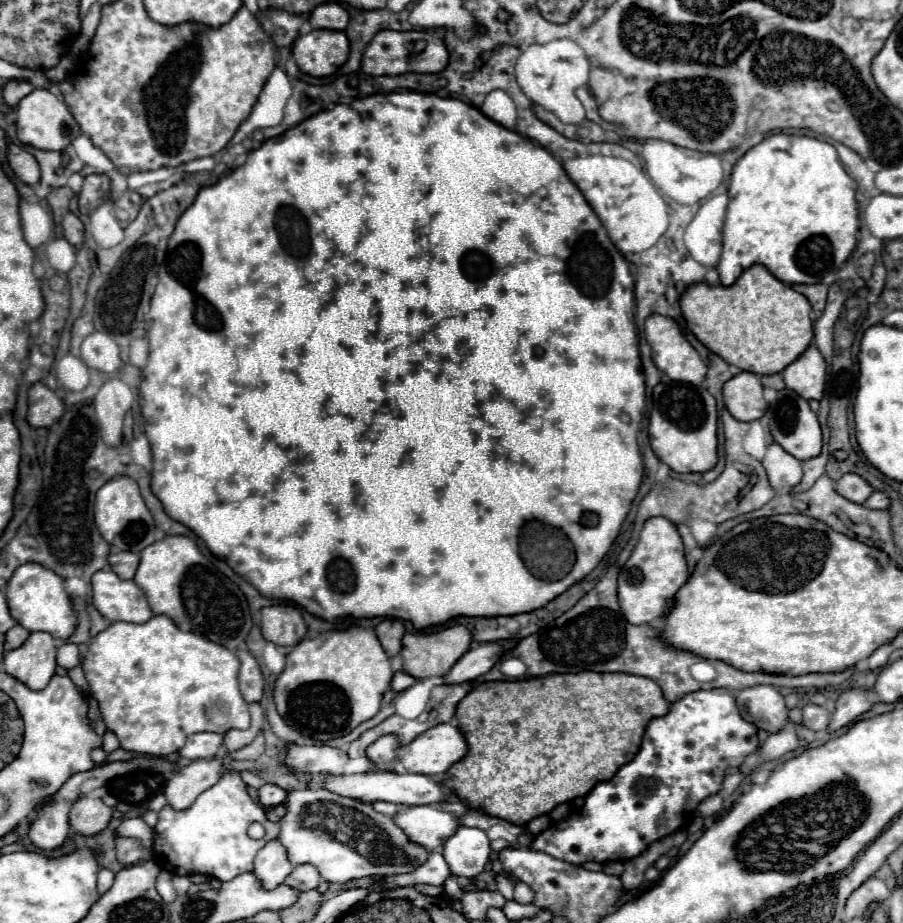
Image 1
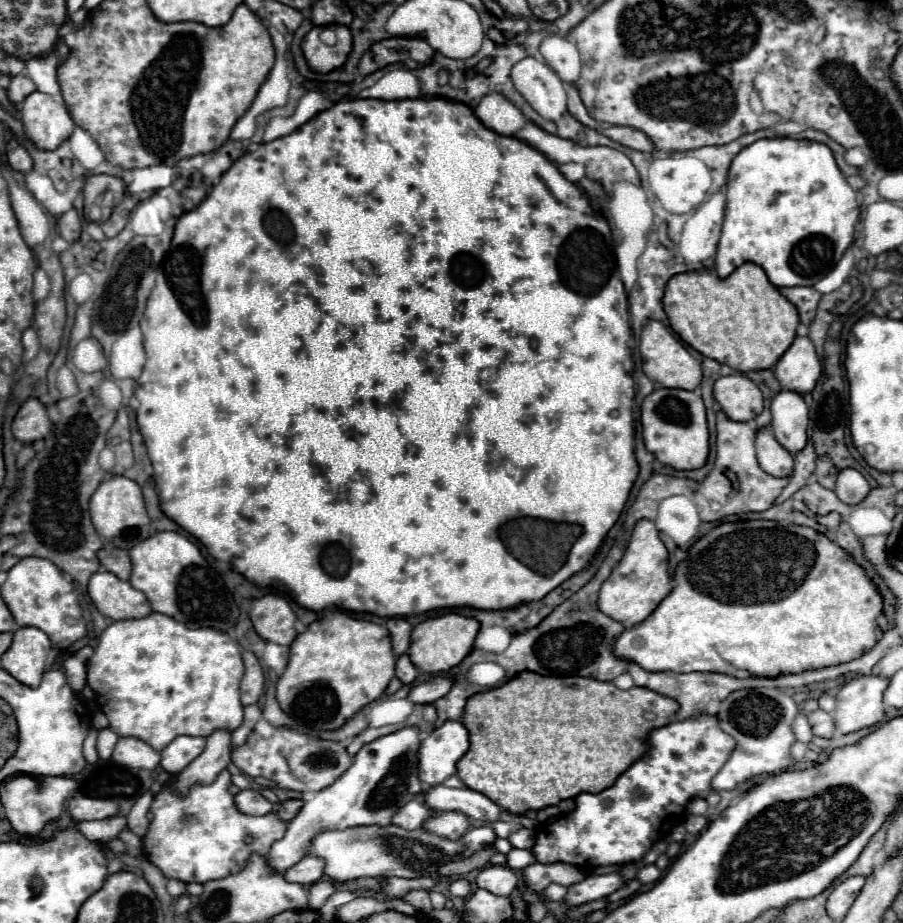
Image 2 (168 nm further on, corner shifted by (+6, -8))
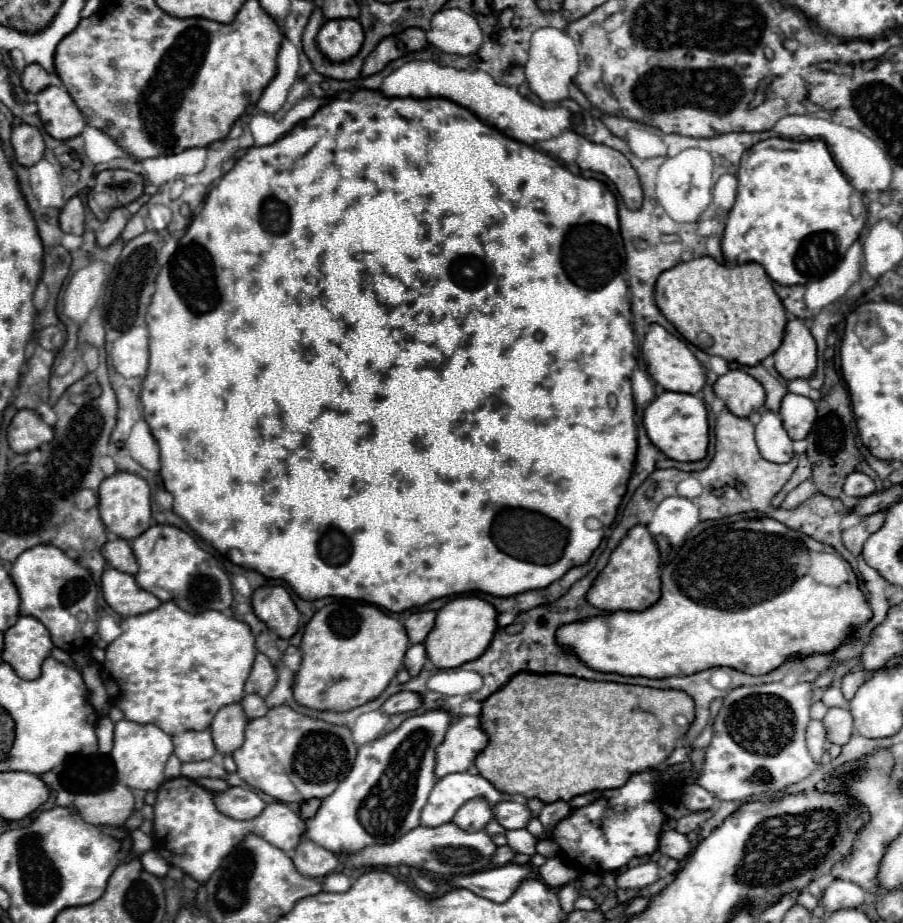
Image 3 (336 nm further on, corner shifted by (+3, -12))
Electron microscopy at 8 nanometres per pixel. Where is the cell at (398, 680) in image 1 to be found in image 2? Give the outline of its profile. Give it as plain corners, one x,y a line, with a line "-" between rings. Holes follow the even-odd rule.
402,654
396,662
396,676
404,682
404,684
412,684
414,678
418,676
418,668
412,664
408,654

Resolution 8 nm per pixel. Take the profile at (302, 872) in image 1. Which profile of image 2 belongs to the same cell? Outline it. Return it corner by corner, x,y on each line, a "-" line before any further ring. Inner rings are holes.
304,856
298,864
294,864
292,868
288,868
284,872
286,880
290,882
298,882
298,884
314,884
324,876
324,860
318,856

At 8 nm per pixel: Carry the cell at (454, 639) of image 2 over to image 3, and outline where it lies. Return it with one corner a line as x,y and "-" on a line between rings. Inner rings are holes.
477,596
455,598
437,612
435,624
425,640
427,658
433,662
435,668
441,668
441,670
459,668
461,664
475,660
477,656
481,656
481,652
485,652
485,648
489,646
489,640
493,638
495,628
497,628
497,612
489,602

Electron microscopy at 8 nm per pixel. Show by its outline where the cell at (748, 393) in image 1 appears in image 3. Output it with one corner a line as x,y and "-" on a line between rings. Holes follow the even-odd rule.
739,368
719,376
713,388
715,394
727,402
729,412
741,418
747,418
751,412
757,412
765,404
765,390
761,384

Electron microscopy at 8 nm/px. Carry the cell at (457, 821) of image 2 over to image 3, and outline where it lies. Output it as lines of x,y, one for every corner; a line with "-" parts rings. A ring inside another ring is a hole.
475,798
475,800
469,800
465,802
455,818
453,818
453,824
457,824
459,828
465,828
465,832
477,832
477,828
485,828
485,824
493,818
493,812
491,812
491,804
483,798

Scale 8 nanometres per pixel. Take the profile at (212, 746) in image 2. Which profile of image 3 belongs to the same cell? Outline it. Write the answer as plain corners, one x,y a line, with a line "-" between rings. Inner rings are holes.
241,704
223,706
213,722
211,722
211,736
217,748
217,754
229,756
243,744
243,732
245,732
247,718
243,714

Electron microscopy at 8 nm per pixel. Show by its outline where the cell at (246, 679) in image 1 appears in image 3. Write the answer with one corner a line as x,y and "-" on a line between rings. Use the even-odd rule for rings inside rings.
257,654
251,676
245,684
245,694
259,694
261,698
265,698
273,690
275,682
277,682
275,666
269,662
265,654

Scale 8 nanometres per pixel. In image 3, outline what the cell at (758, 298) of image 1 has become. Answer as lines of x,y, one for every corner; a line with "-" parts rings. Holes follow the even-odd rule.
709,256
681,262
657,278
655,300
677,332
711,356
755,366
773,354
785,336
787,312
767,272
755,264
721,266

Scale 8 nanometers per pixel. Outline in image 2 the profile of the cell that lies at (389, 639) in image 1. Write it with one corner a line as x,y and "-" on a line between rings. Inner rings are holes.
390,618
386,622
386,628
390,630
392,636
392,644
394,644
394,652
396,656
406,654
410,648
410,634
412,634
412,624
406,618

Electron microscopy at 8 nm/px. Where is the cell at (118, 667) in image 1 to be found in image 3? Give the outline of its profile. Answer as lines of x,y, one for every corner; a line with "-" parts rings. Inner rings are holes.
165,602
153,612
125,618
121,630
121,636
107,646
105,662
99,672
111,704
117,706
127,720
137,724
157,724
157,728
169,732
169,736
179,736
181,732
207,730
219,708
243,700
243,686
257,654
255,638
247,624
215,610
187,614
173,602

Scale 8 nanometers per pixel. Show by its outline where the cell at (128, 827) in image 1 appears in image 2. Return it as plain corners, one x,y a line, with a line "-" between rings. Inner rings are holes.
116,816
110,820
96,820
96,822
74,822
74,828
82,832
88,840
98,840
104,844
116,838
124,826
126,826
124,816

